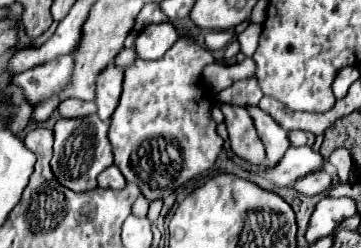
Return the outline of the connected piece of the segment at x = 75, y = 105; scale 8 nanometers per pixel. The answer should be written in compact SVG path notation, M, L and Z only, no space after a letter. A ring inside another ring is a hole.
M66 99L60 103L58 113L62 115L62 119L58 119L52 129L54 131L54 157L50 161L52 173L58 179L58 183L76 193L82 193L82 191L94 189L96 177L98 177L98 187L102 189L124 189L126 179L122 177L120 169L112 165L108 123L104 123L98 115L94 115L96 105L88 101L80 101L80 99ZM64 117L80 117L80 119L64 119Z

